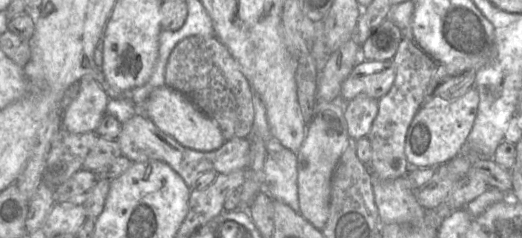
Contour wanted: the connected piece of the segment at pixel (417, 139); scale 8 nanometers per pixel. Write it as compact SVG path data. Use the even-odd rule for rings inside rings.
M471 87L461 96L451 99L436 97L421 106L406 133L405 156L411 168L434 168L455 158L467 143L477 116L479 94Z

